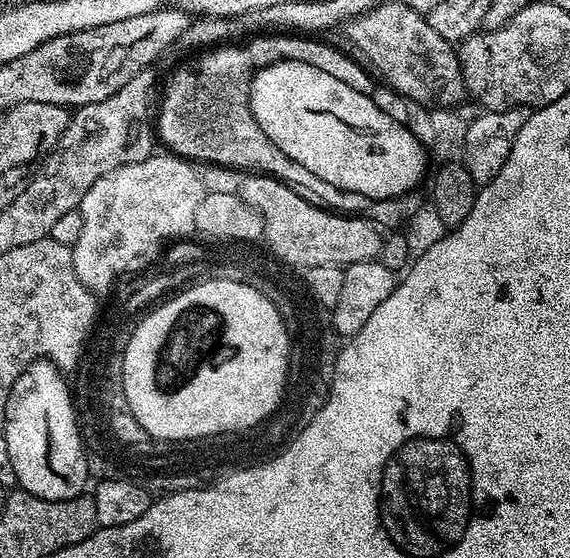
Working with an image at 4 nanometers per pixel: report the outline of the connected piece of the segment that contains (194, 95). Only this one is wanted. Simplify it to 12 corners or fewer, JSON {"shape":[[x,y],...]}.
{"shape":[[279,41],[222,43],[170,70],[164,150],[276,177],[285,151],[249,104]]}

